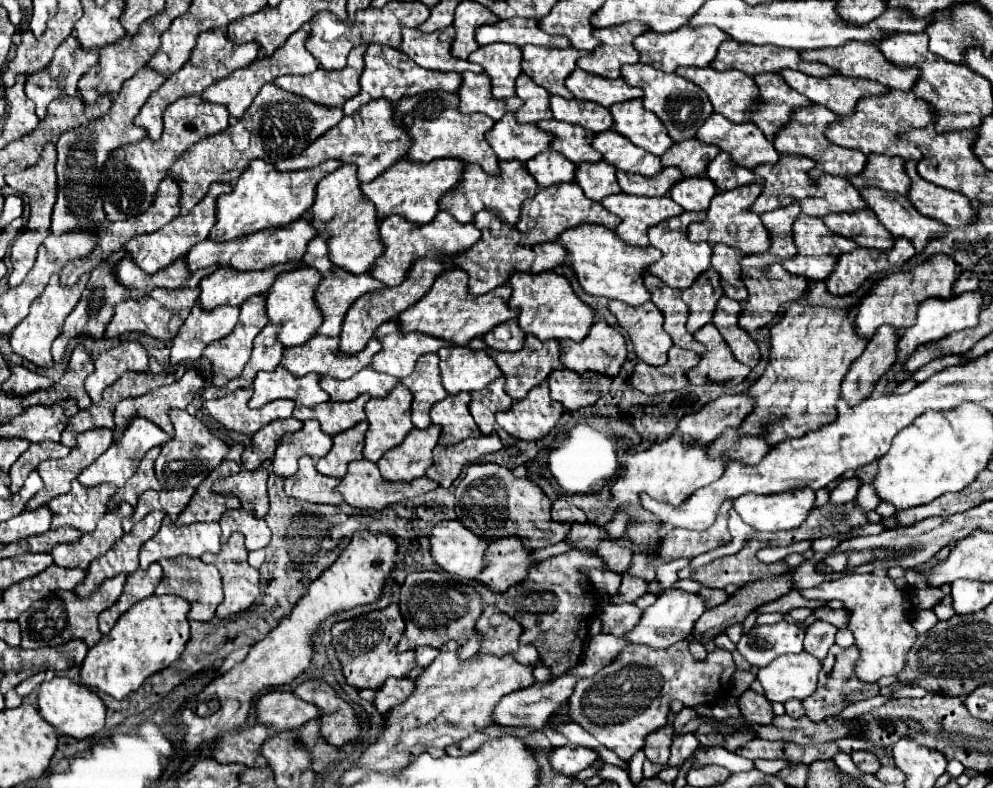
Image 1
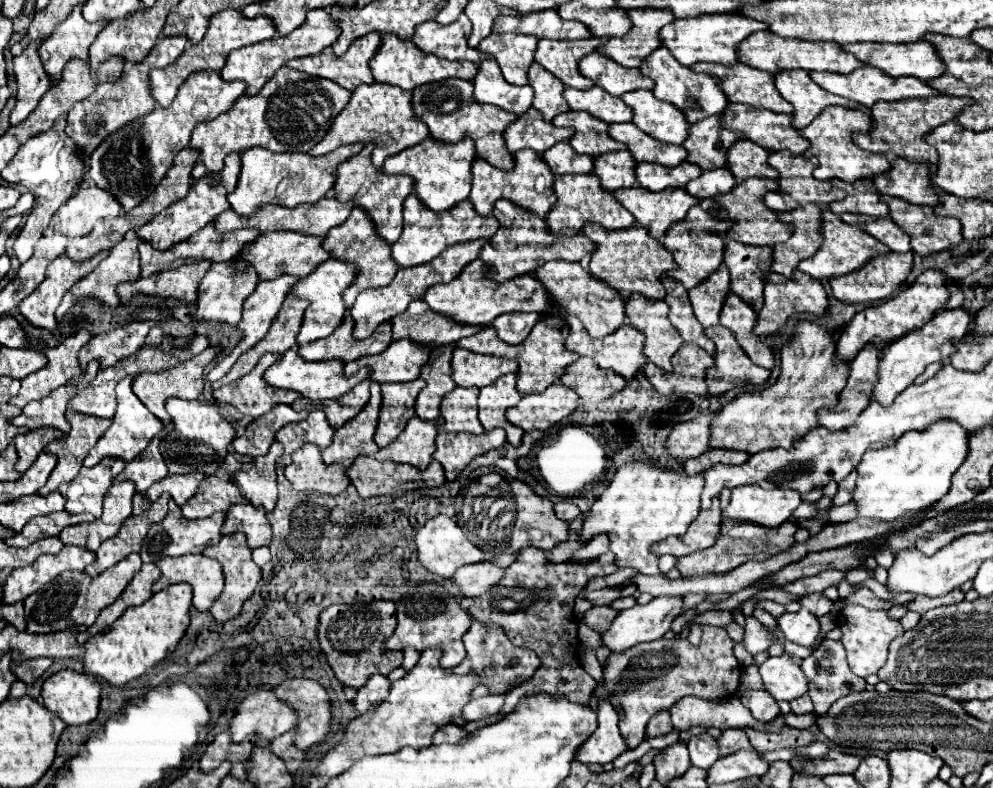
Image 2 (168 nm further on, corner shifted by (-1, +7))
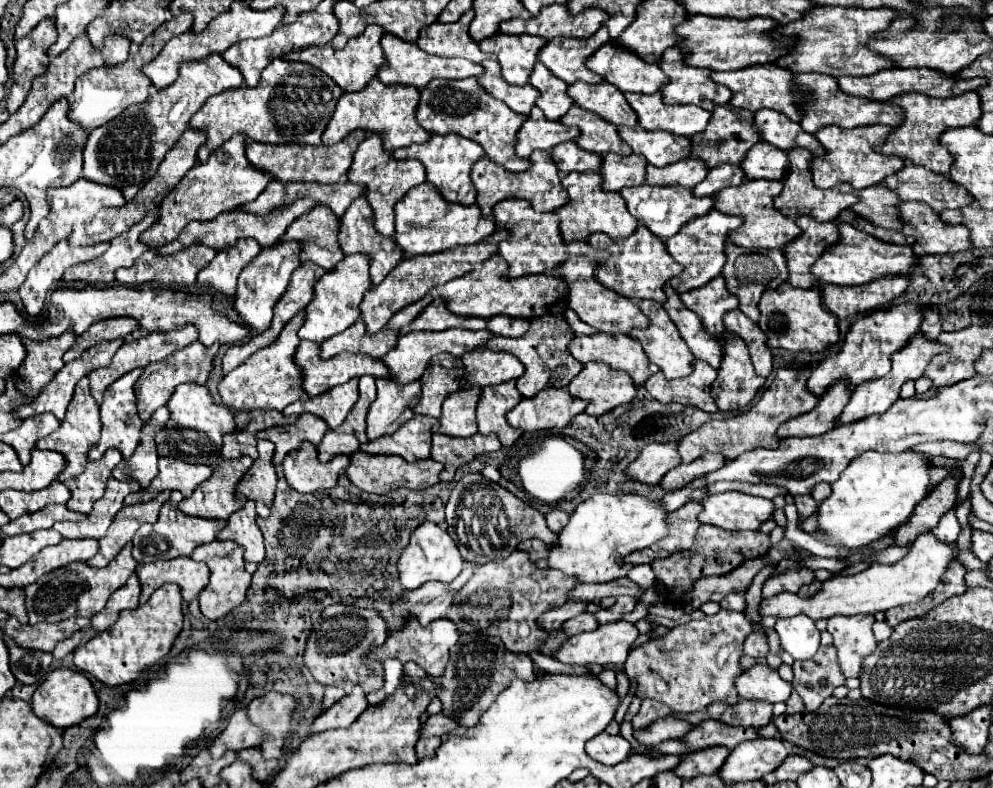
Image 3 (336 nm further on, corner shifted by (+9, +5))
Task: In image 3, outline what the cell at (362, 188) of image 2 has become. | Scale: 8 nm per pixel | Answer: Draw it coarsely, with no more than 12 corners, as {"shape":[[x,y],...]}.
{"shape":[[378,133],[354,153],[348,181],[366,185],[378,233],[394,235],[394,205],[426,181],[416,159],[394,161]]}

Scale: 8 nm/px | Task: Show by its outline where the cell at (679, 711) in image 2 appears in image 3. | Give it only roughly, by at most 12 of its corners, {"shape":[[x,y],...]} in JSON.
{"shape":[[664,717],[634,737],[654,747],[666,739],[680,739],[692,725],[676,717]]}

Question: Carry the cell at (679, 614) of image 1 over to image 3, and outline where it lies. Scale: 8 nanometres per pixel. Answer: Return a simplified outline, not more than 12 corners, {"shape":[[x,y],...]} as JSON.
{"shape":[[614,621],[566,639],[568,665],[622,667],[638,629]]}

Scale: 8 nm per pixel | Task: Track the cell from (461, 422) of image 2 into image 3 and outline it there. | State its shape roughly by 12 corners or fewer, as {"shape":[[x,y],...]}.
{"shape":[[460,389],[442,405],[438,433],[478,431],[476,403],[482,389]]}

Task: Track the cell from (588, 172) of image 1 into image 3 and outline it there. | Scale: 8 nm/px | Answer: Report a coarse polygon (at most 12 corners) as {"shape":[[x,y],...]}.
{"shape":[[606,153],[602,187],[620,191],[642,185],[648,161],[636,153]]}

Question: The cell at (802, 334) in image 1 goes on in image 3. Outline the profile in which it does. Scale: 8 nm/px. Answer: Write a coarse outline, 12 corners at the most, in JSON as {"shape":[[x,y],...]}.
{"shape":[[778,369],[742,415],[682,437],[682,463],[776,449],[778,425],[818,403],[808,369]]}

